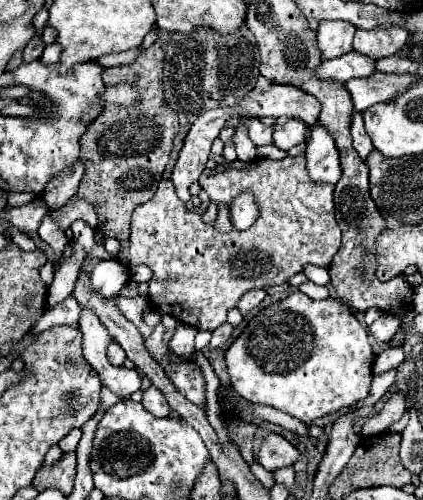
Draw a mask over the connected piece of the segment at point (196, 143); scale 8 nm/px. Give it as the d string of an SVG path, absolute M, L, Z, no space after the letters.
M226 107L212 109L212 111L206 111L204 115L200 115L194 121L194 125L190 127L190 131L184 139L184 147L180 151L180 157L178 157L172 177L170 177L180 201L188 203L192 199L188 189L202 175L206 161L210 157L212 141L218 137L220 129L230 119L230 115L232 115L230 107L228 109Z

